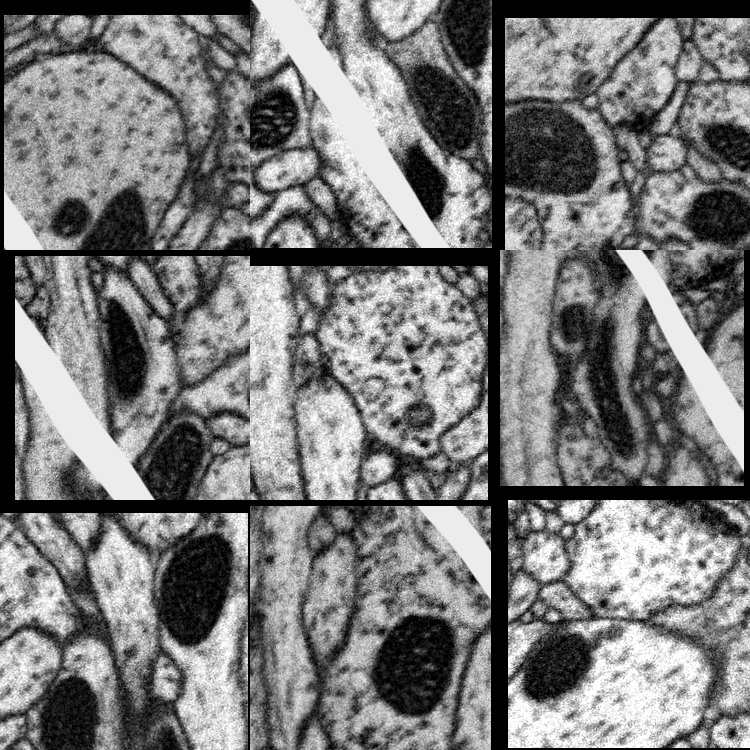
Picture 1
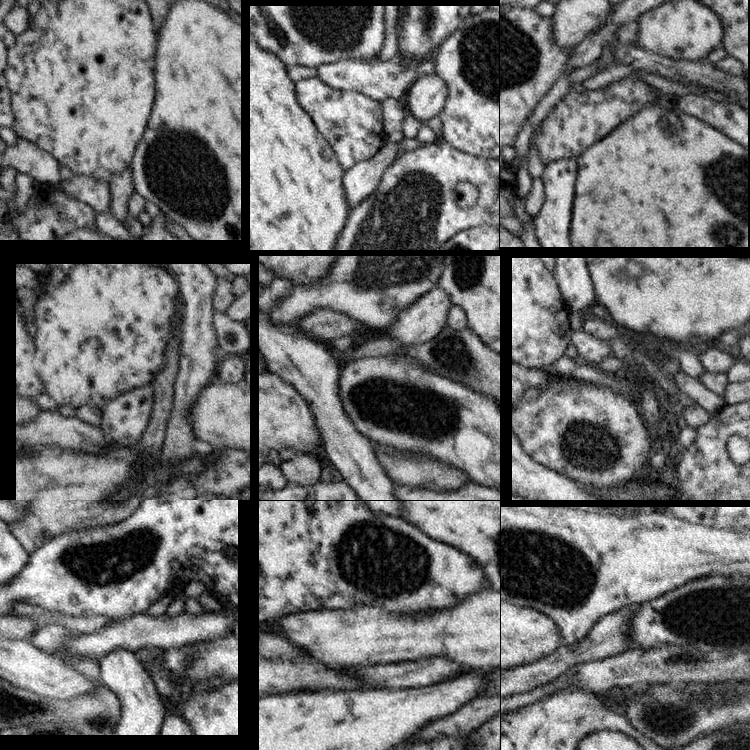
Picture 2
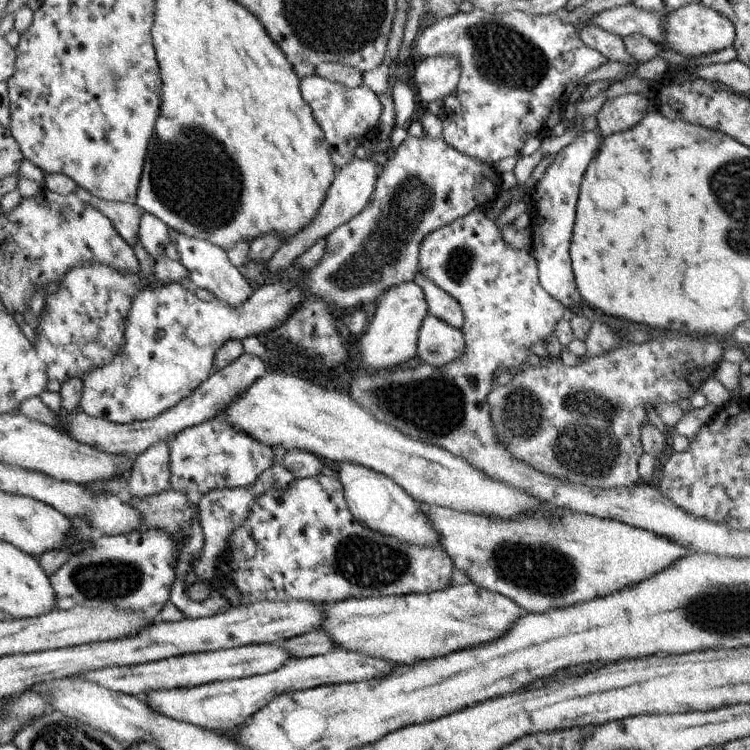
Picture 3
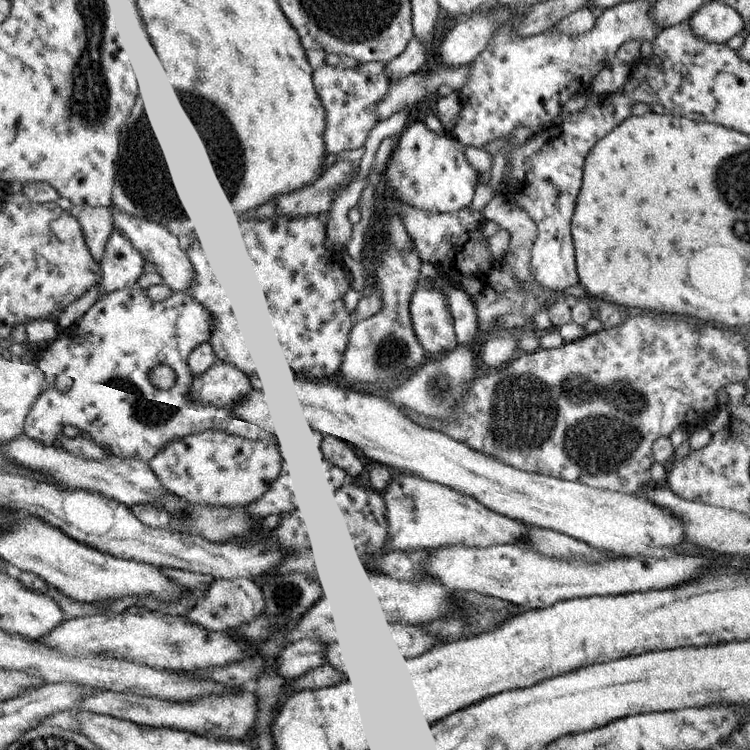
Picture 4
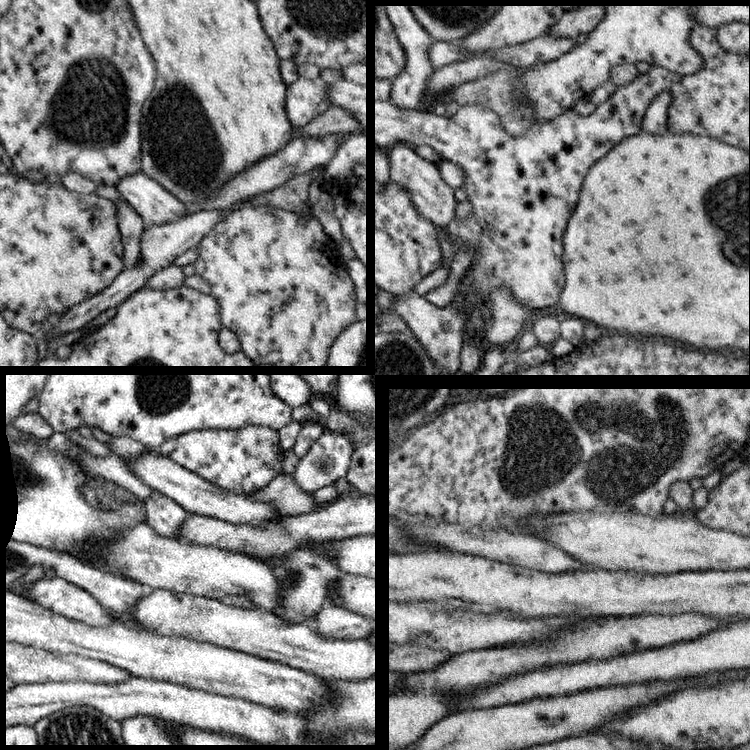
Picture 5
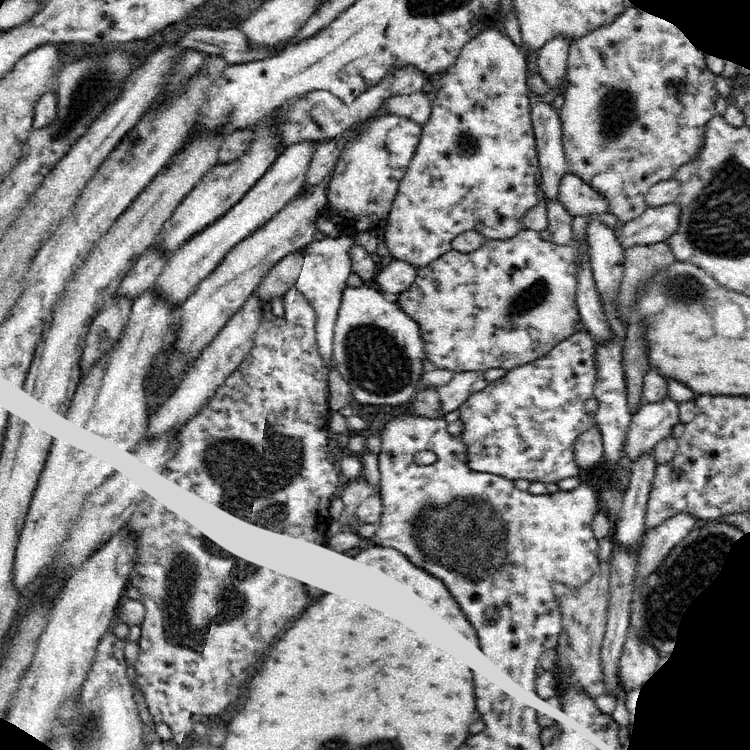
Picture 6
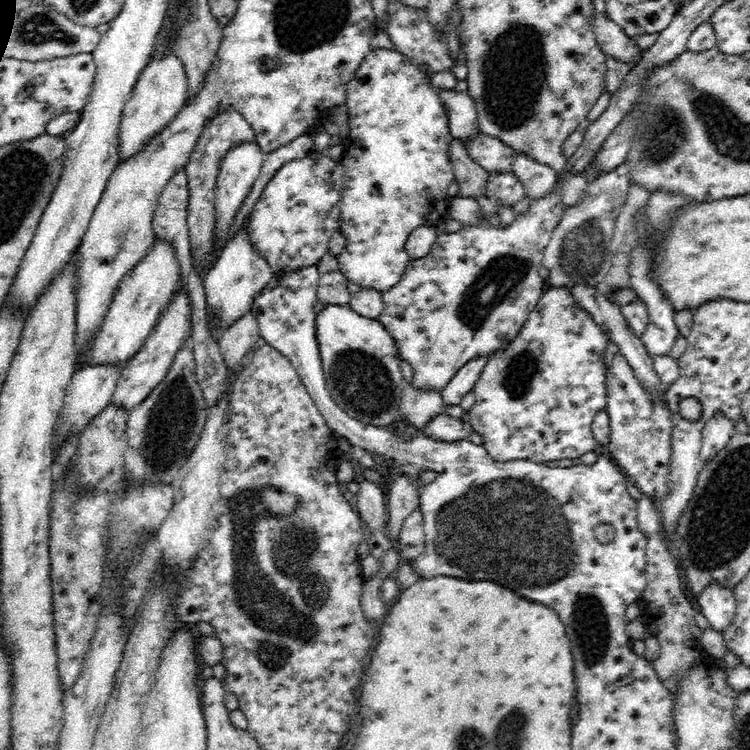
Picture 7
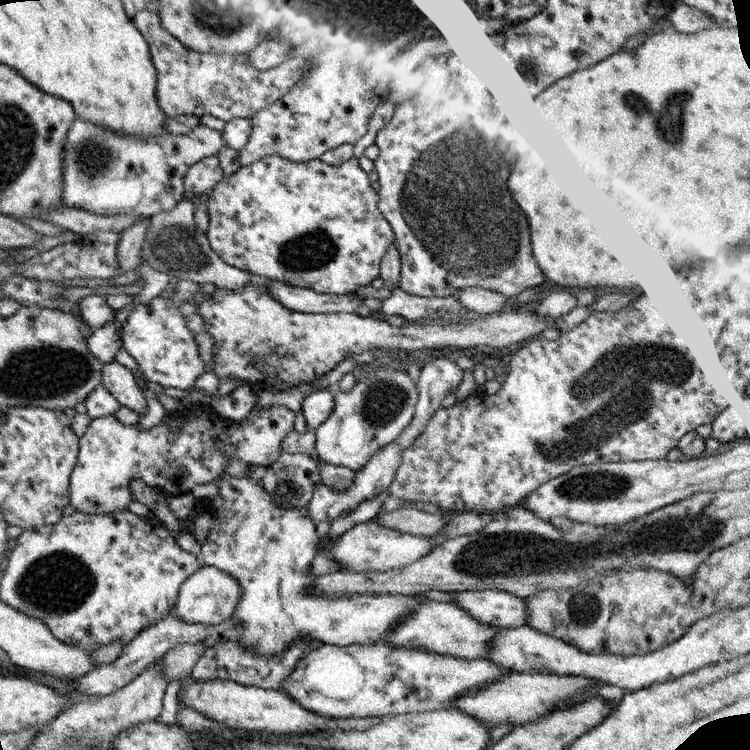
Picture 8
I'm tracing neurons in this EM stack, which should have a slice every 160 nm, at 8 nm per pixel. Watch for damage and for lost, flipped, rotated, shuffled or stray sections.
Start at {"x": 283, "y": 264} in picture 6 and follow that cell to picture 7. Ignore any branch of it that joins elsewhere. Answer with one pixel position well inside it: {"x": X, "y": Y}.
{"x": 235, "y": 340}

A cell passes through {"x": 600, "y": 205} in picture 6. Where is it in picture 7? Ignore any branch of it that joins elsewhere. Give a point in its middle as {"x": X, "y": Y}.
{"x": 494, "y": 155}

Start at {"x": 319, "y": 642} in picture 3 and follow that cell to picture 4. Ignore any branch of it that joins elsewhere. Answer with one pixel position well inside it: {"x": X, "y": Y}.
{"x": 405, "y": 640}

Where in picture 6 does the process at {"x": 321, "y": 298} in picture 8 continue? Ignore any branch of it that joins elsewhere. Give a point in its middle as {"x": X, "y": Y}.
{"x": 453, "y": 395}

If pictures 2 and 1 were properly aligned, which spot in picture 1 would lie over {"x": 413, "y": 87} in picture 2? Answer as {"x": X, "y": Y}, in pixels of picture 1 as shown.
{"x": 685, "y": 144}

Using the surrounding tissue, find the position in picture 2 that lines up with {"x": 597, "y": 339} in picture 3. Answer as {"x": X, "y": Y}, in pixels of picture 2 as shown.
{"x": 608, "y": 346}

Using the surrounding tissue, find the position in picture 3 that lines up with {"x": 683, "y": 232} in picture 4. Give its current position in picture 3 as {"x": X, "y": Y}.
{"x": 677, "y": 245}

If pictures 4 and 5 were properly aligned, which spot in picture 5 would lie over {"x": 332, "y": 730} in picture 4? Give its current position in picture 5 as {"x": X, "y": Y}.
{"x": 344, "y": 712}

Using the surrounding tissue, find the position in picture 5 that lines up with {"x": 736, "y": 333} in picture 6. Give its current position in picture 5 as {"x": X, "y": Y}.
{"x": 196, "y": 57}

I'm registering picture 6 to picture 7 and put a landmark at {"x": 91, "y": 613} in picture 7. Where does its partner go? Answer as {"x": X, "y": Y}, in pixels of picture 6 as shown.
{"x": 22, "y": 529}

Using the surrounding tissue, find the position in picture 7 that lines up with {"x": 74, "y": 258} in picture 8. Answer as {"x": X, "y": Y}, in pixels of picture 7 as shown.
{"x": 607, "y": 156}

